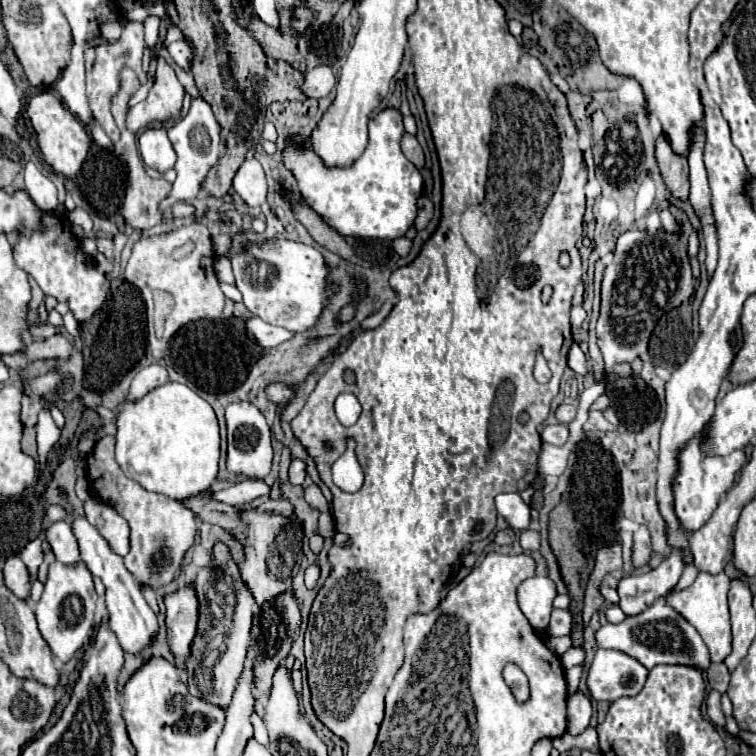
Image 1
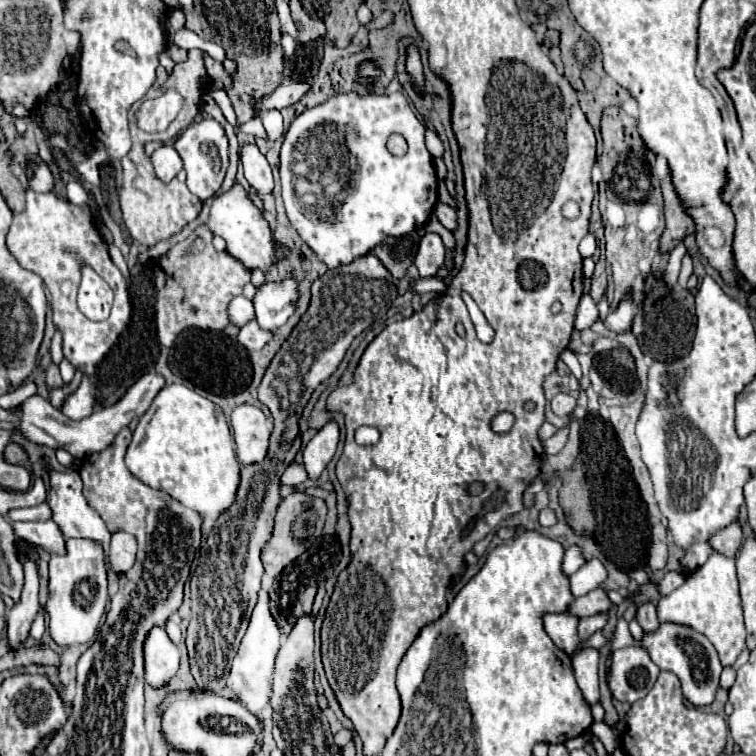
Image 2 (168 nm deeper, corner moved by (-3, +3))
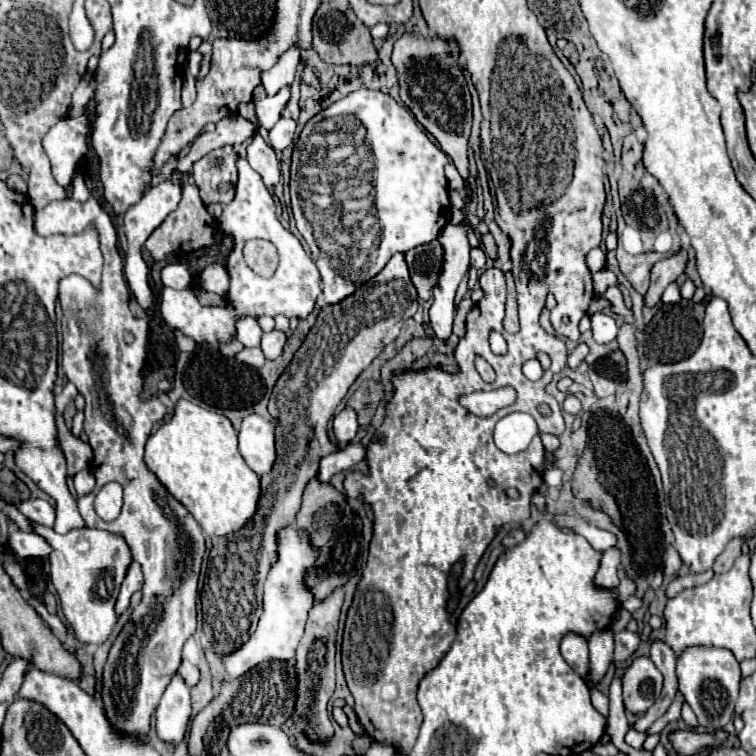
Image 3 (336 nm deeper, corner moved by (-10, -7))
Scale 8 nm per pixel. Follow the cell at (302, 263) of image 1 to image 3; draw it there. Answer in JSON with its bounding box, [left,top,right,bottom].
[262,329,286,361]

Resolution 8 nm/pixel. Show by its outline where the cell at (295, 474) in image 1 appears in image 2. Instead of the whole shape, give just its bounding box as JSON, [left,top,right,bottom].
[303,423,339,479]

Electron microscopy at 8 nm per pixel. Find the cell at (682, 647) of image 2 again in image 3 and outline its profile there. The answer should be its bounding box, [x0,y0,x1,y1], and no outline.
[676,647,742,731]

